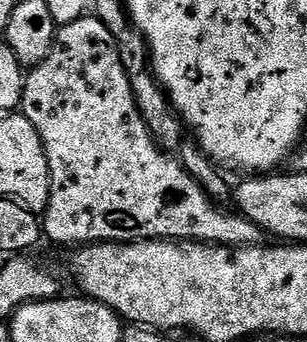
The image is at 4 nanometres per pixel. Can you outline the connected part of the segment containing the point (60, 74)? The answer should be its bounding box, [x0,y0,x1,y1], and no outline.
[20,17,264,248]

